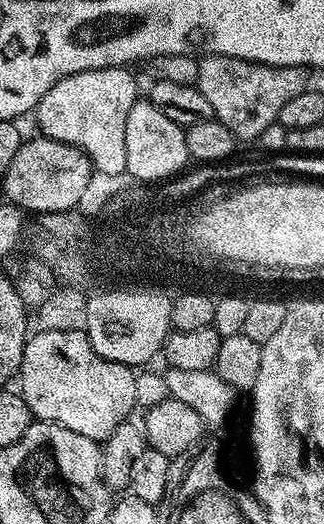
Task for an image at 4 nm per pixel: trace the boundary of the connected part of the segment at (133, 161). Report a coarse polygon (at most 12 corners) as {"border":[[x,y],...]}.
{"border":[[150,100],[125,120],[127,173],[144,184],[189,166],[184,127]]}

